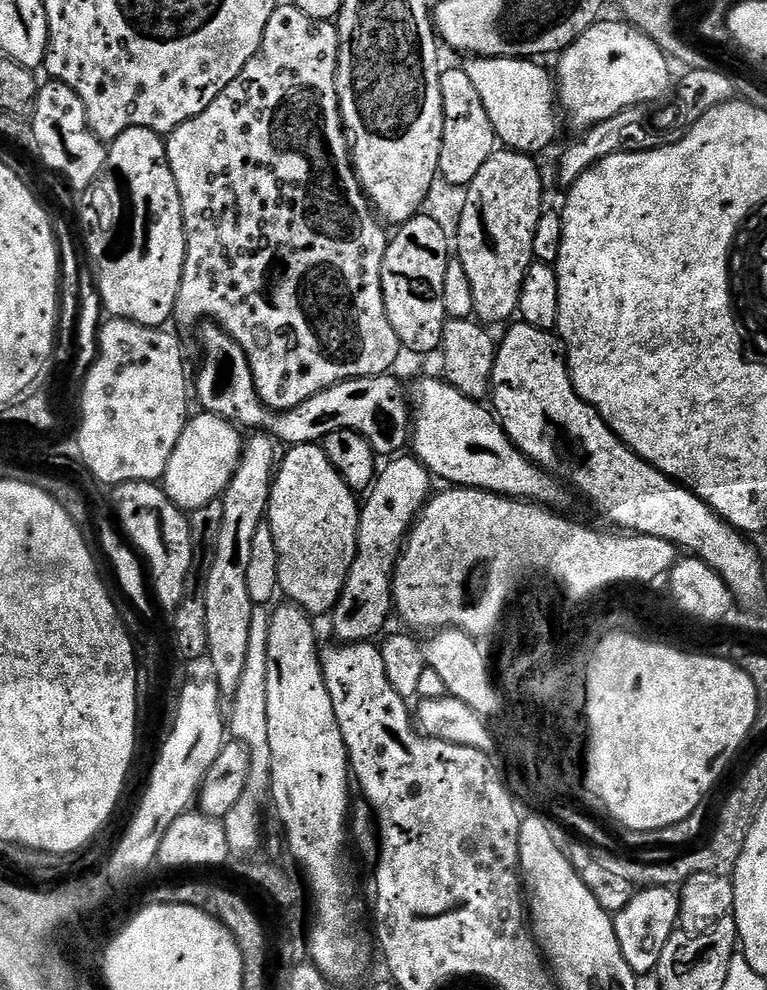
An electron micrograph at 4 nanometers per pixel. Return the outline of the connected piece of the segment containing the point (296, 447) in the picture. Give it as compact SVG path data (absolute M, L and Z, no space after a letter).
M293 444L285 452L288 453L272 478L272 493L266 513L266 523L274 534L274 546L278 550L279 591L283 595L285 592L288 595L285 597L309 616L319 618L323 612L324 615L331 613L346 586L350 566L356 557L361 505L357 493L352 492L338 470L330 466L330 458L326 458L320 444Z

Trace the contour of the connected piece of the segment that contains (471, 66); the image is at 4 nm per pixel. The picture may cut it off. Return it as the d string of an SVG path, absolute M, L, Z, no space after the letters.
M473 55L465 59L462 67L466 70L472 84L478 89L482 98L482 106L486 106L486 114L490 118L490 126L494 126L497 141L505 149L514 152L537 154L552 144L556 136L556 112L558 116L558 97L553 77L535 59L508 59L506 57L484 57Z

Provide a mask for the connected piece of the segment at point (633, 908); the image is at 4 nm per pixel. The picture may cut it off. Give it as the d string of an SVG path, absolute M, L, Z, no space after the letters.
M641 887L633 895L630 903L622 911L615 913L618 946L622 946L622 958L626 958L632 972L655 973L658 962L662 958L662 950L666 950L666 942L670 942L672 933L677 931L679 908L680 898L675 887Z

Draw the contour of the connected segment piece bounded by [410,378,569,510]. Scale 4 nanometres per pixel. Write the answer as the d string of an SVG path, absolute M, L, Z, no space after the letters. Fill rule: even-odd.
M443 378L418 381L410 388L410 400L414 405L411 451L437 481L445 480L445 485L457 488L477 488L499 496L512 496L515 500L530 500L553 510L563 509L569 489L525 456L481 401L471 400Z

